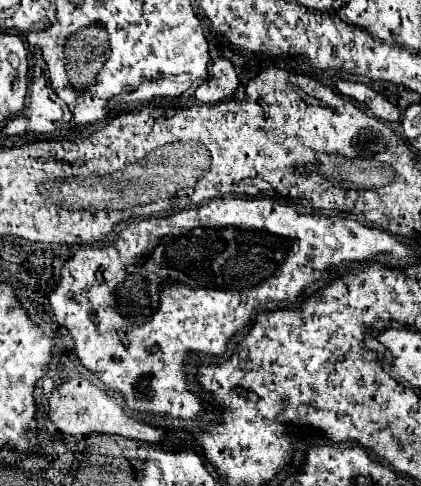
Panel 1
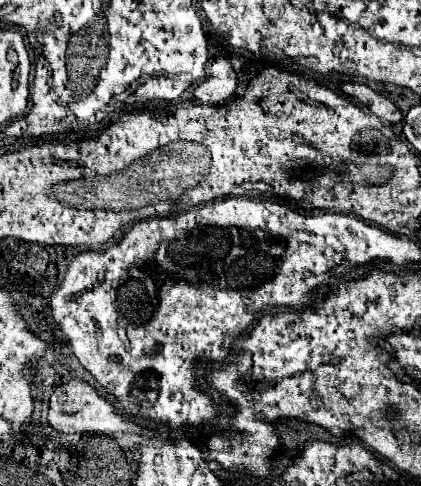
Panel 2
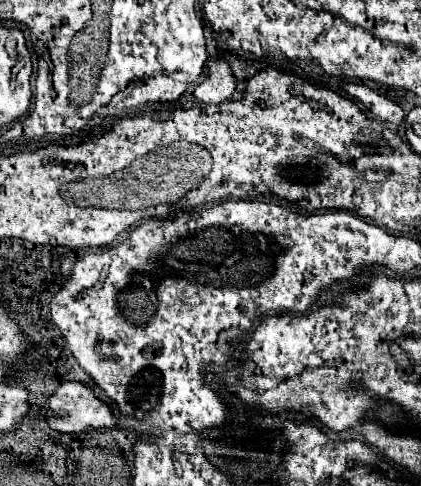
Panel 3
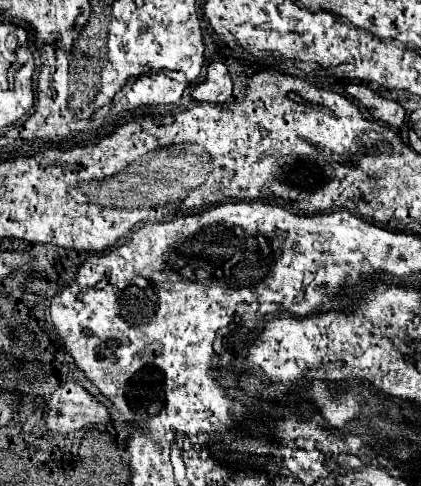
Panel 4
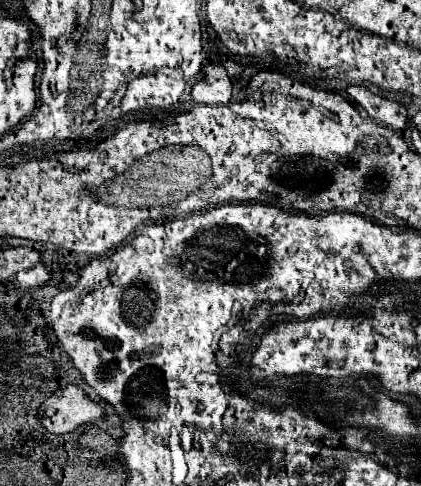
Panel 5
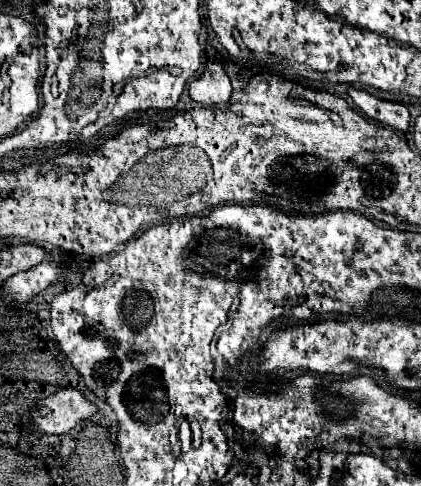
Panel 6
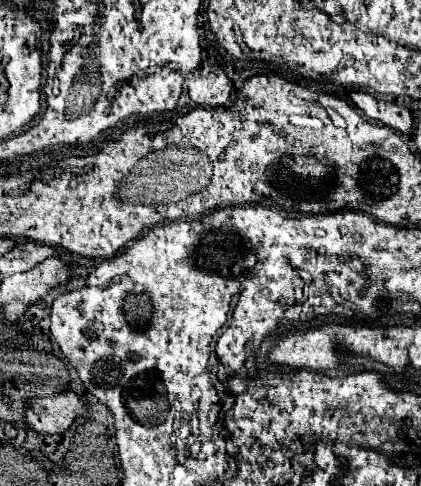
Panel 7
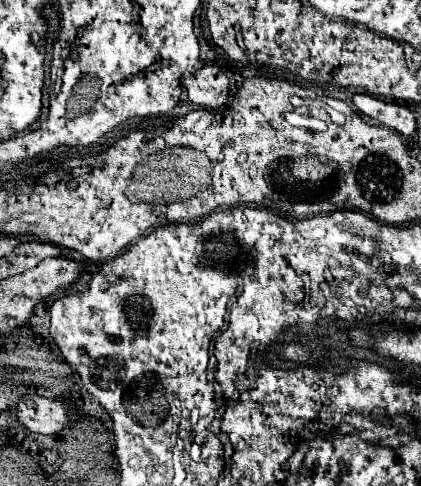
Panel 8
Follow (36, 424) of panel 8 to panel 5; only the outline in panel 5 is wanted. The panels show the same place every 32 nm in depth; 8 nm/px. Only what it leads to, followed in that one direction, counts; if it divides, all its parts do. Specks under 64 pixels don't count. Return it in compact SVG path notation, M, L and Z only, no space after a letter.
M66 386L60 394L52 394L42 404L40 422L52 434L66 434L100 416L102 408L96 402L92 402L80 388Z

